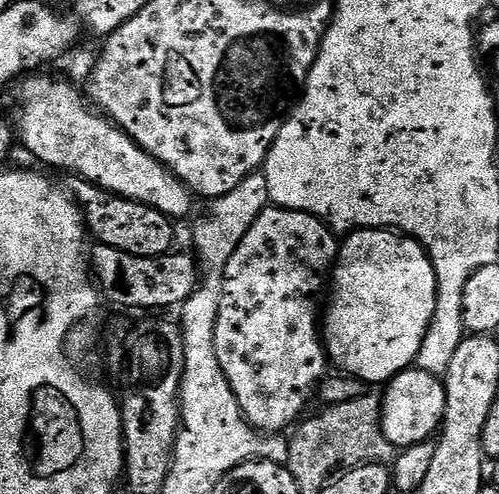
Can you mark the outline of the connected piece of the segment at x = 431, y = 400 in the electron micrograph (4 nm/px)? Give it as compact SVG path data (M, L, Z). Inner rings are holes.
M417 366L409 367L397 374L385 387L386 394L381 399L380 423L383 435L395 449L408 449L418 443L429 441L441 427L444 419L446 396L443 381L439 375L428 373Z

